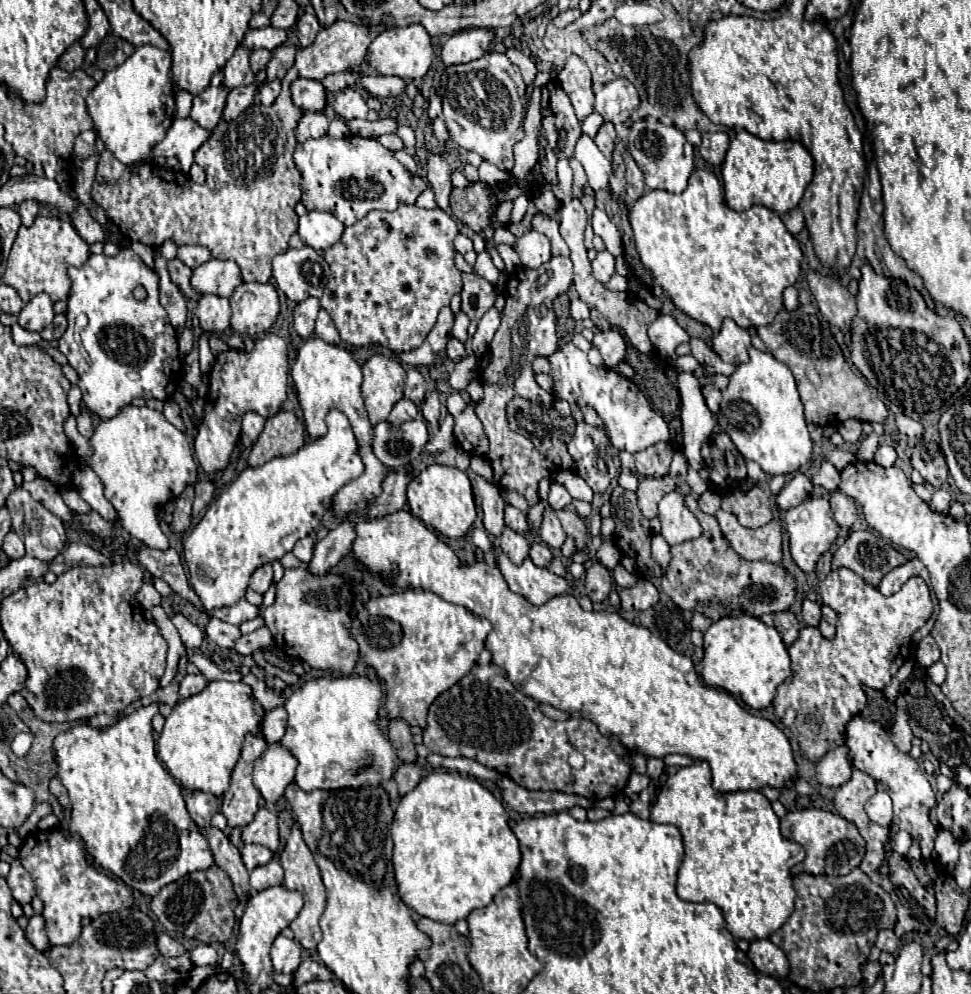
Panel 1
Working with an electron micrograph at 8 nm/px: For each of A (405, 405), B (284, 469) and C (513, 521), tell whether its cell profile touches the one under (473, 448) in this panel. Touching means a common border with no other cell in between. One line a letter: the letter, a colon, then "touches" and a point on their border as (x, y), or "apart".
A: apart
B: apart
C: apart

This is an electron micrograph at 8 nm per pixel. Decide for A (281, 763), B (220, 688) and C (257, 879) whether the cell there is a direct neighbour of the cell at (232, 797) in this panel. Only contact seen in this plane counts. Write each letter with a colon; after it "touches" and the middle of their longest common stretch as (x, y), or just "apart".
A: touches (253, 769)
B: touches (239, 757)
C: apart

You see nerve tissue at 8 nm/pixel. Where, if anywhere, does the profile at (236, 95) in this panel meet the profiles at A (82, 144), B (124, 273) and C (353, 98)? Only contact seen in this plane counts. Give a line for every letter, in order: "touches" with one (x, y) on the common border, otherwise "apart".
A: apart
B: apart
C: apart

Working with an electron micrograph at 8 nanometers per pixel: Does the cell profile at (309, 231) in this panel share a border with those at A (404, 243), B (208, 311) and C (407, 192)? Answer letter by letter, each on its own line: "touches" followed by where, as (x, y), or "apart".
A: touches (336, 242)
B: apart
C: touches (330, 213)

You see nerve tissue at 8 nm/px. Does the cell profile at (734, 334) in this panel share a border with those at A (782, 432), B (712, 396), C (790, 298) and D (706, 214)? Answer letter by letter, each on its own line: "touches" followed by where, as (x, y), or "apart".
A: touches (748, 357)
B: apart
C: apart
D: touches (734, 323)

